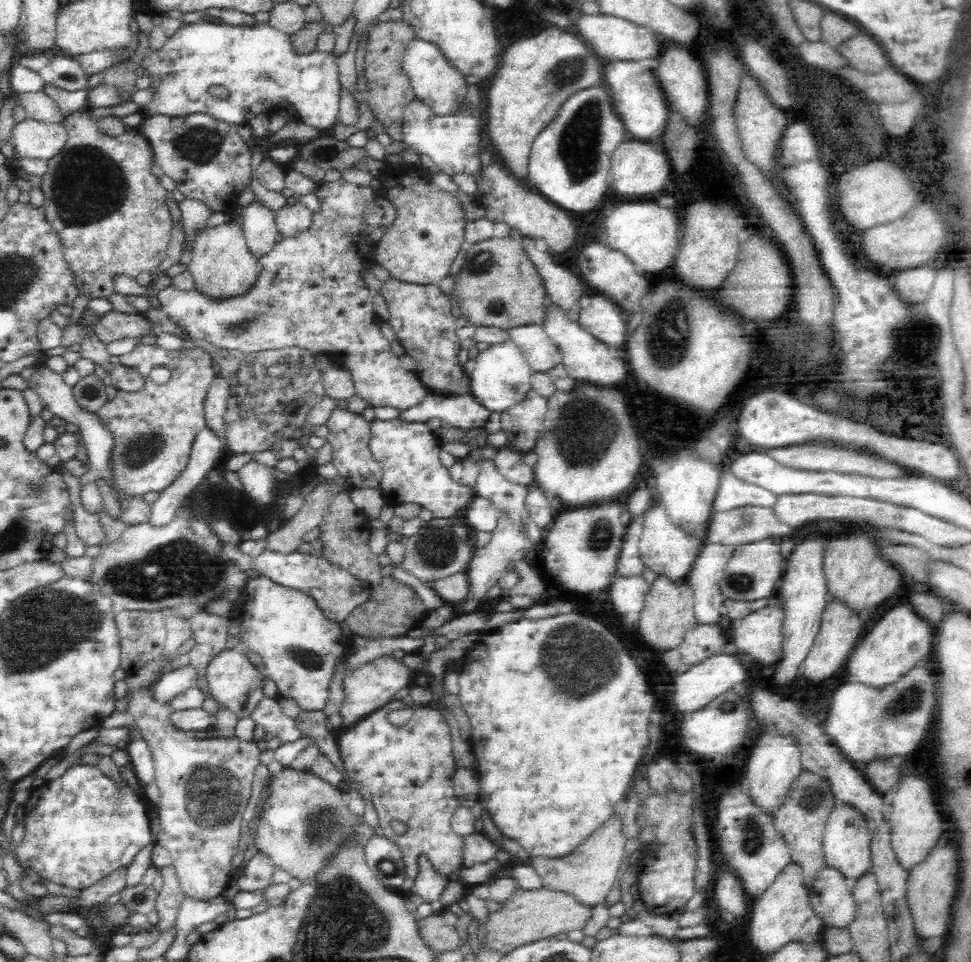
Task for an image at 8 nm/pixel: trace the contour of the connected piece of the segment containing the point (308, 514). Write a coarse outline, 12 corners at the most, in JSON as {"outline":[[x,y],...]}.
{"outline":[[338,474],[321,480],[297,513],[264,538],[266,548],[296,551],[322,522],[327,498],[342,490]]}

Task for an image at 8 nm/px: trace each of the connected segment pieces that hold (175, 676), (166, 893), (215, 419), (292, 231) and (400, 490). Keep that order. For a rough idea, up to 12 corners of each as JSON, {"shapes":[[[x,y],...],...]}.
{"shapes":[[[188,664],[166,669],[152,686],[152,696],[170,705],[186,687],[197,684]],[[173,865],[160,868],[164,881],[155,909],[162,932],[175,922],[186,894]],[[216,376],[205,402],[206,426],[223,438],[230,383]],[[289,201],[275,211],[275,225],[283,237],[308,230],[313,211]],[[371,422],[386,503],[452,518],[477,496],[425,422]]]}

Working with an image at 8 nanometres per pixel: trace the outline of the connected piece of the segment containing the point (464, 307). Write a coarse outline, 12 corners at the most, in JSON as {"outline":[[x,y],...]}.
{"outline":[[512,235],[467,245],[468,324],[540,325],[545,286]]}

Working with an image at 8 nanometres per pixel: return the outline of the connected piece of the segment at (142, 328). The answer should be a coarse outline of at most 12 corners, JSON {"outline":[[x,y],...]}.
{"outline":[[110,310],[95,333],[110,344],[158,330],[138,314]]}

